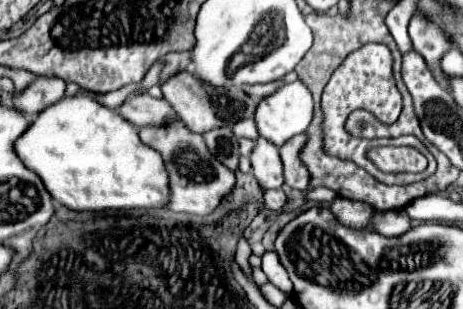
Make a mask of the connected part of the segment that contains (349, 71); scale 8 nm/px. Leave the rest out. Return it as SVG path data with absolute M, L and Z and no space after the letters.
M366 44L362 48L358 48L356 52L352 52L340 66L338 70L332 74L330 82L324 88L322 94L322 110L324 110L324 146L326 152L338 158L346 158L346 160L354 160L358 166L362 166L364 170L368 170L374 178L378 178L384 184L412 184L418 180L428 178L430 174L436 172L436 158L430 154L428 148L424 148L424 156L428 158L428 168L422 174L388 174L382 172L372 160L368 160L368 152L372 148L378 146L386 146L386 144L378 144L378 140L362 140L362 138L352 138L346 130L344 130L344 122L348 118L348 114L356 108L366 108L370 110L380 122L392 122L400 116L402 112L402 96L396 88L396 80L392 74L392 54L386 46L382 44Z

